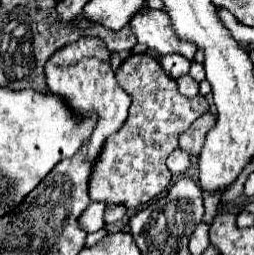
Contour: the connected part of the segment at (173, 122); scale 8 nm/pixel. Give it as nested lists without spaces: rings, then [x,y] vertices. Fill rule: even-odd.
[[[148,54],[128,56],[118,68],[116,80],[132,98],[132,106],[124,128],[106,140],[94,164],[90,198],[108,204],[120,202],[126,208],[140,208],[168,190],[172,174],[166,166],[166,158],[178,148],[178,136],[190,128],[198,116],[208,112],[208,102],[204,96],[182,96],[176,80],[166,76],[160,62]]]

